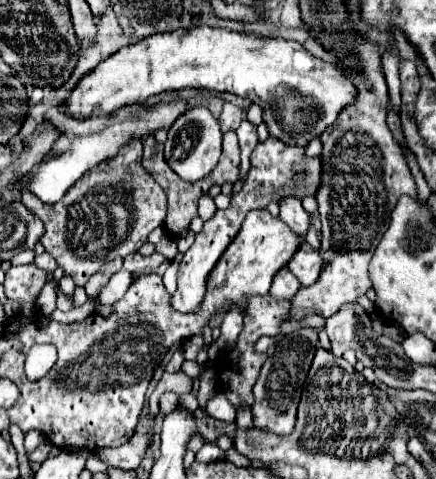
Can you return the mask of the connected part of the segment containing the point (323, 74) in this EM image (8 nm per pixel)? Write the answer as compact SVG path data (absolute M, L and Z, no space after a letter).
M192 26L166 34L152 34L136 44L120 48L116 54L104 58L94 70L82 76L82 80L70 90L68 98L58 108L72 118L90 118L94 110L114 114L122 106L136 102L144 104L154 94L182 88L208 88L218 92L228 90L236 96L248 98L250 102L264 108L264 122L268 122L270 134L296 146L306 146L314 136L320 136L326 126L336 120L342 106L354 102L356 92L354 84L344 74L340 74L334 64L312 56L300 42L288 42L284 38L258 38L254 34L230 32L226 28Z

